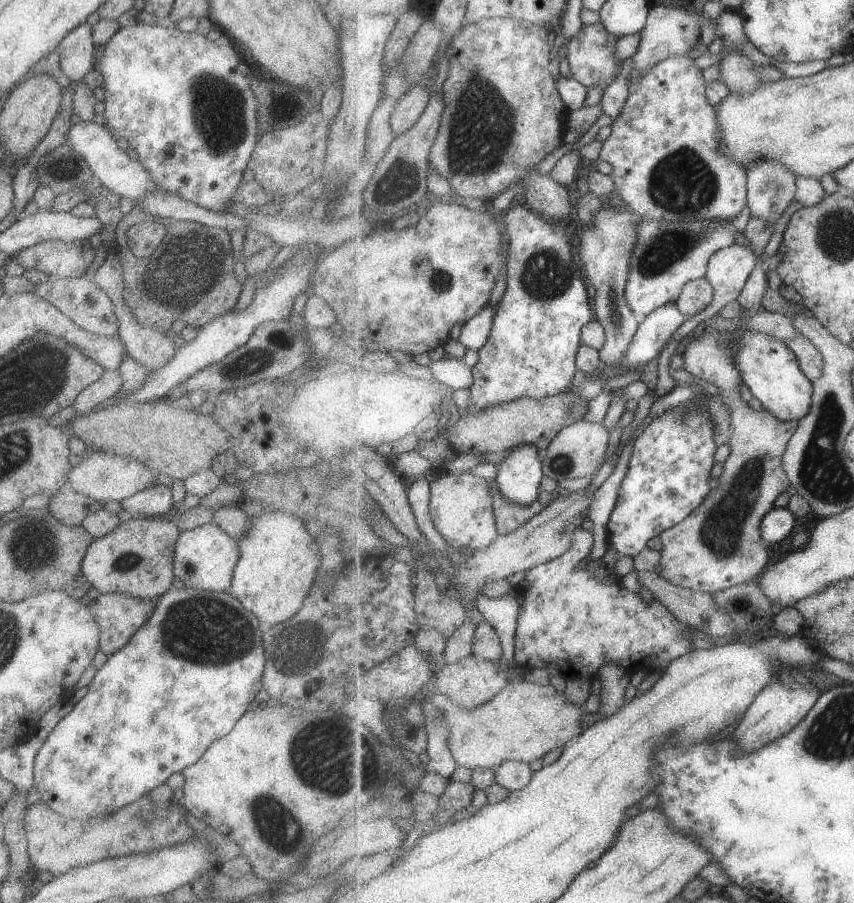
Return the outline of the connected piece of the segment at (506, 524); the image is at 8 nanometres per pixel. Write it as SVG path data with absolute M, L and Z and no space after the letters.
M487 477L489 486L493 488L493 496L495 496L495 508L497 517L498 531L501 534L513 534L519 528L525 526L536 514L539 514L545 507L541 502L535 502L533 506L521 506L521 504L513 504L511 500L507 500L503 496L503 492L499 490L496 479Z

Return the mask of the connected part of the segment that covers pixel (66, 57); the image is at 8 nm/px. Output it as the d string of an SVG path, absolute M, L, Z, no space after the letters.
M87 22L77 24L57 44L55 50L59 68L71 82L78 83L91 70L93 45L91 29Z

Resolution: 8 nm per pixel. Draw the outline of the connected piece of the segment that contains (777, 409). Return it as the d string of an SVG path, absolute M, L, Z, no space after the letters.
M745 330L741 340L737 340L737 356L735 364L743 376L753 397L764 406L764 410L772 412L779 420L800 422L812 407L814 382L805 376L798 356L783 340L761 332Z

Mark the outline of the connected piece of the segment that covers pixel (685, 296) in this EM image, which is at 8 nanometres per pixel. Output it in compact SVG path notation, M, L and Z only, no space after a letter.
M705 276L690 280L681 296L677 296L674 301L678 310L695 320L696 316L713 302L714 292L713 284Z

